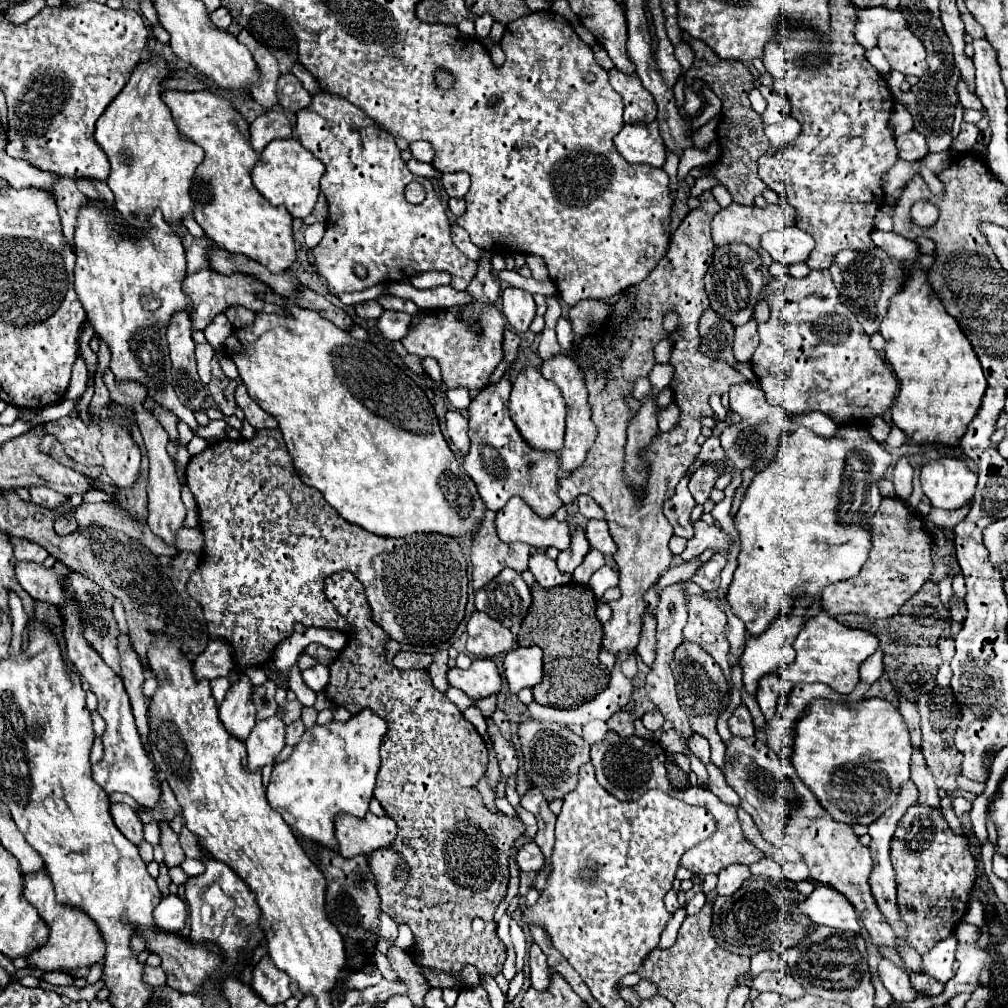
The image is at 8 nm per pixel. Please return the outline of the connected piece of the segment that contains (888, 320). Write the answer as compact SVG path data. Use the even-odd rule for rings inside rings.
M874 231L872 241L882 247L894 261L902 265L906 271L906 279L900 287L900 291L890 299L888 313L880 323L880 335L886 339L886 361L892 365L896 379L900 383L900 391L896 397L896 403L892 403L890 413L892 421L916 443L944 443L944 445L956 445L960 437L964 435L968 423L974 419L982 395L986 391L986 379L980 367L980 361L974 353L972 343L960 329L958 321L944 309L942 299L936 295L936 291L928 283L928 273L920 269L918 255L920 249L916 241L904 239L902 235L894 231Z

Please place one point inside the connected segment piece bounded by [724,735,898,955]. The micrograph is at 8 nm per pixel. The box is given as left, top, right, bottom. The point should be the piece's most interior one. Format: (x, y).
(784, 809)

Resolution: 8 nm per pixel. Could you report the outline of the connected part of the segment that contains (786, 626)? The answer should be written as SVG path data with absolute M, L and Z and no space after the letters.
M800 599L800 603L796 603L796 611L792 611L792 615L788 615L788 619L778 619L778 621L772 623L772 627L770 627L768 631L764 631L764 635L760 635L758 639L748 637L748 641L746 641L746 651L744 651L744 655L740 657L740 667L742 667L742 673L744 673L744 689L746 689L748 695L752 695L752 697L756 695L756 691L758 691L758 681L760 681L764 675L776 673L776 671L780 669L780 665L788 665L788 663L794 661L792 643L794 643L796 635L798 635L800 629L802 629L806 609L808 609L808 603L804 603L804 599Z

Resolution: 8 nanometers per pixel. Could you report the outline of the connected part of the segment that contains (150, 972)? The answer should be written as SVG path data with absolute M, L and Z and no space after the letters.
M146 965L144 967L144 981L148 985L154 985L154 987L162 987L168 983L168 973L162 969L162 967L150 967Z

